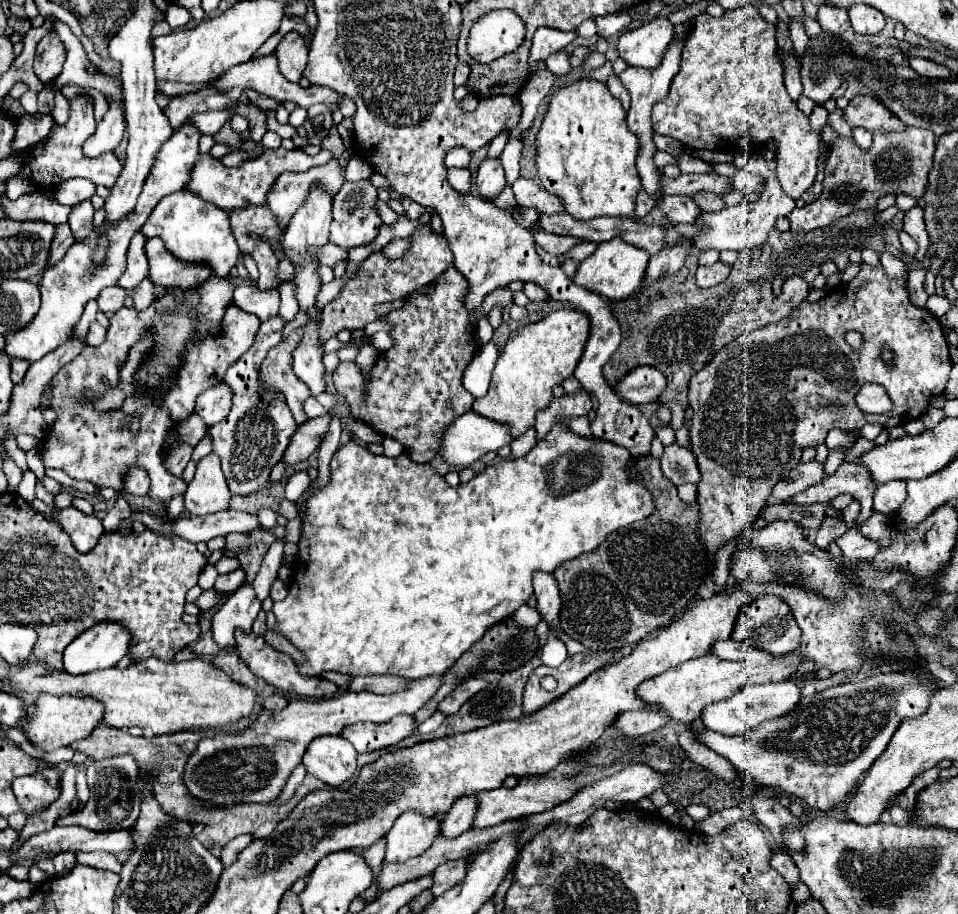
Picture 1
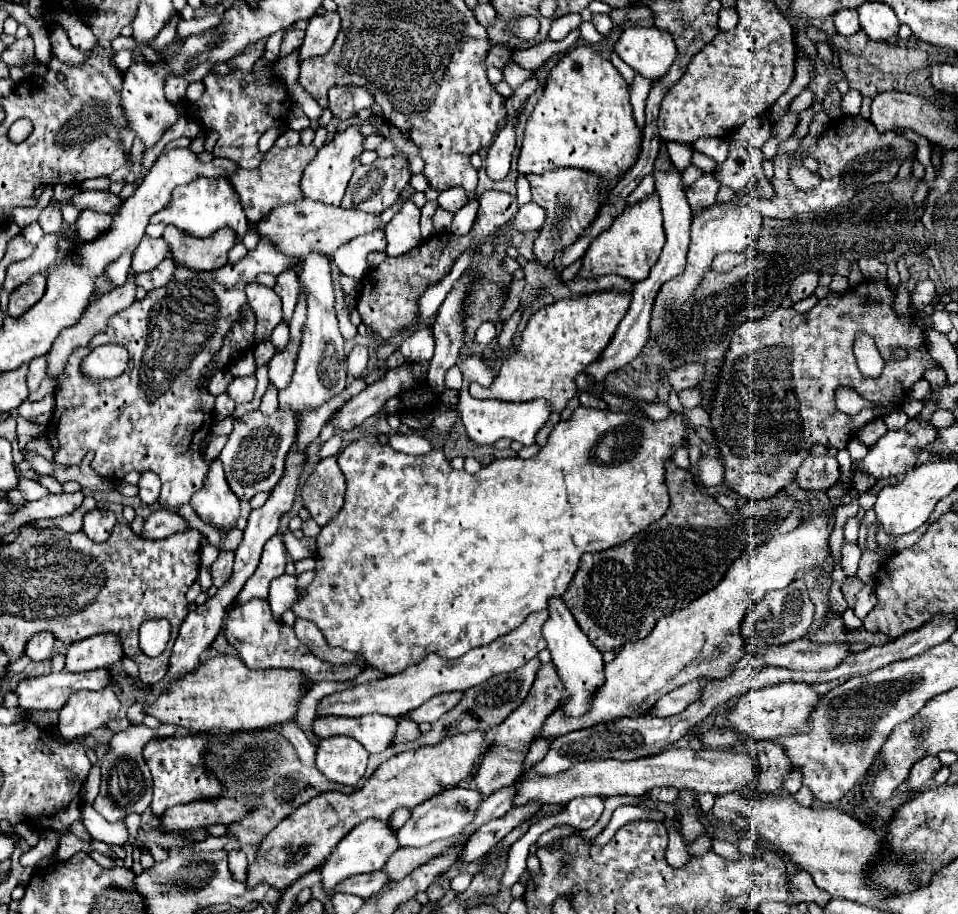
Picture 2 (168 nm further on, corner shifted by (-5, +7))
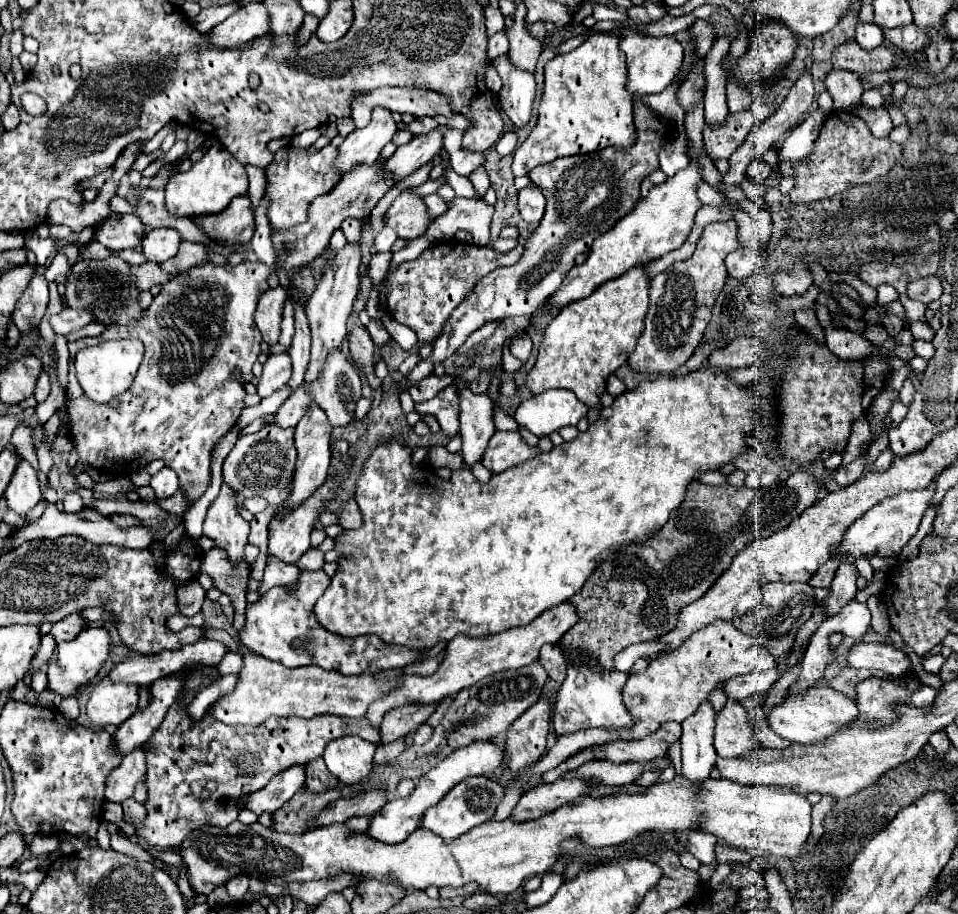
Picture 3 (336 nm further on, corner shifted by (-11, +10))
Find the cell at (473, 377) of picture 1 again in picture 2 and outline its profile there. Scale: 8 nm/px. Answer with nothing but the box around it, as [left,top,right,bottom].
[294,408,692,676]

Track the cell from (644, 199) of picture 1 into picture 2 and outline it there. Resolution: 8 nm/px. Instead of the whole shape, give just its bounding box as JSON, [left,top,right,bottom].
[628,174,654,204]

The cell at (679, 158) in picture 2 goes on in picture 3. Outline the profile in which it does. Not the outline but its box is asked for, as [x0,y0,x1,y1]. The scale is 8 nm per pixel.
[704,101,776,159]

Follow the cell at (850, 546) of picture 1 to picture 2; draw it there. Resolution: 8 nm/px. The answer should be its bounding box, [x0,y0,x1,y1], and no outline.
[840,542,862,576]

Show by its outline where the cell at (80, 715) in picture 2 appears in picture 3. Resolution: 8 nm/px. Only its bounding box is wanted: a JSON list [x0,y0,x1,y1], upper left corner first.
[86,679,138,729]

